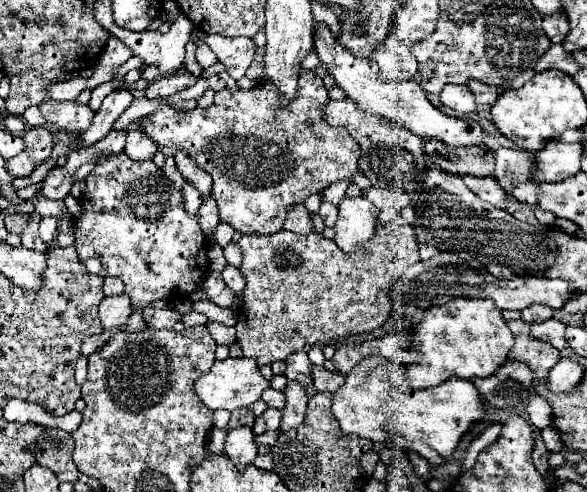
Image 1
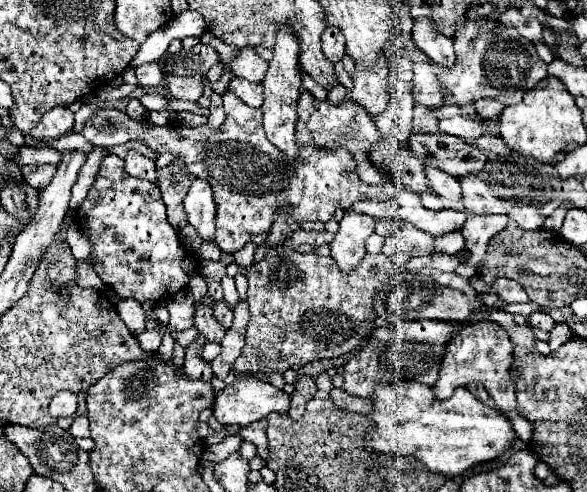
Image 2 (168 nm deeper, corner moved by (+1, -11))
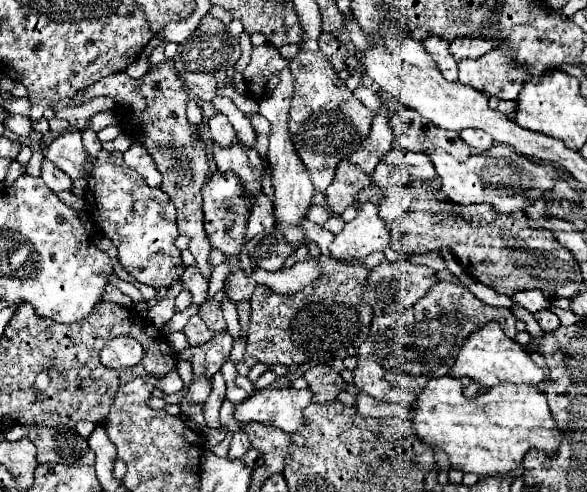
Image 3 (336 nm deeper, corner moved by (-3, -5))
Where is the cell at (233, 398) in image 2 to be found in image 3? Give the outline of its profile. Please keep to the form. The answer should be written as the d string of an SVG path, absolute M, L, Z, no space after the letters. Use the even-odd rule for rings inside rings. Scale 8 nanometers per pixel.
M258 389L234 407L234 419L238 423L260 421L294 433L302 427L302 409L310 403L312 393L308 389Z

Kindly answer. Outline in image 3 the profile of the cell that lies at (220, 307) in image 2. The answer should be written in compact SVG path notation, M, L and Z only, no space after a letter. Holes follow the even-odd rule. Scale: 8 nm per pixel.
M222 331L222 333L216 333L212 341L208 341L206 345L202 347L188 347L186 351L182 351L182 359L188 359L192 361L192 367L194 367L194 375L208 375L212 377L214 373L220 371L222 363L228 361L230 357L230 351L232 351L232 335L230 331Z

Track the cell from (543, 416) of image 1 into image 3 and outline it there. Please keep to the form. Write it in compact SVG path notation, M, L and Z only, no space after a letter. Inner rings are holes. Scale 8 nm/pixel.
M488 321L486 325L478 327L476 333L472 333L466 343L462 345L456 363L450 371L450 377L472 377L478 381L482 389L496 387L500 383L528 383L528 385L538 385L544 379L542 369L532 361L530 353L518 345L514 339L506 337L504 331L500 329L498 321Z

